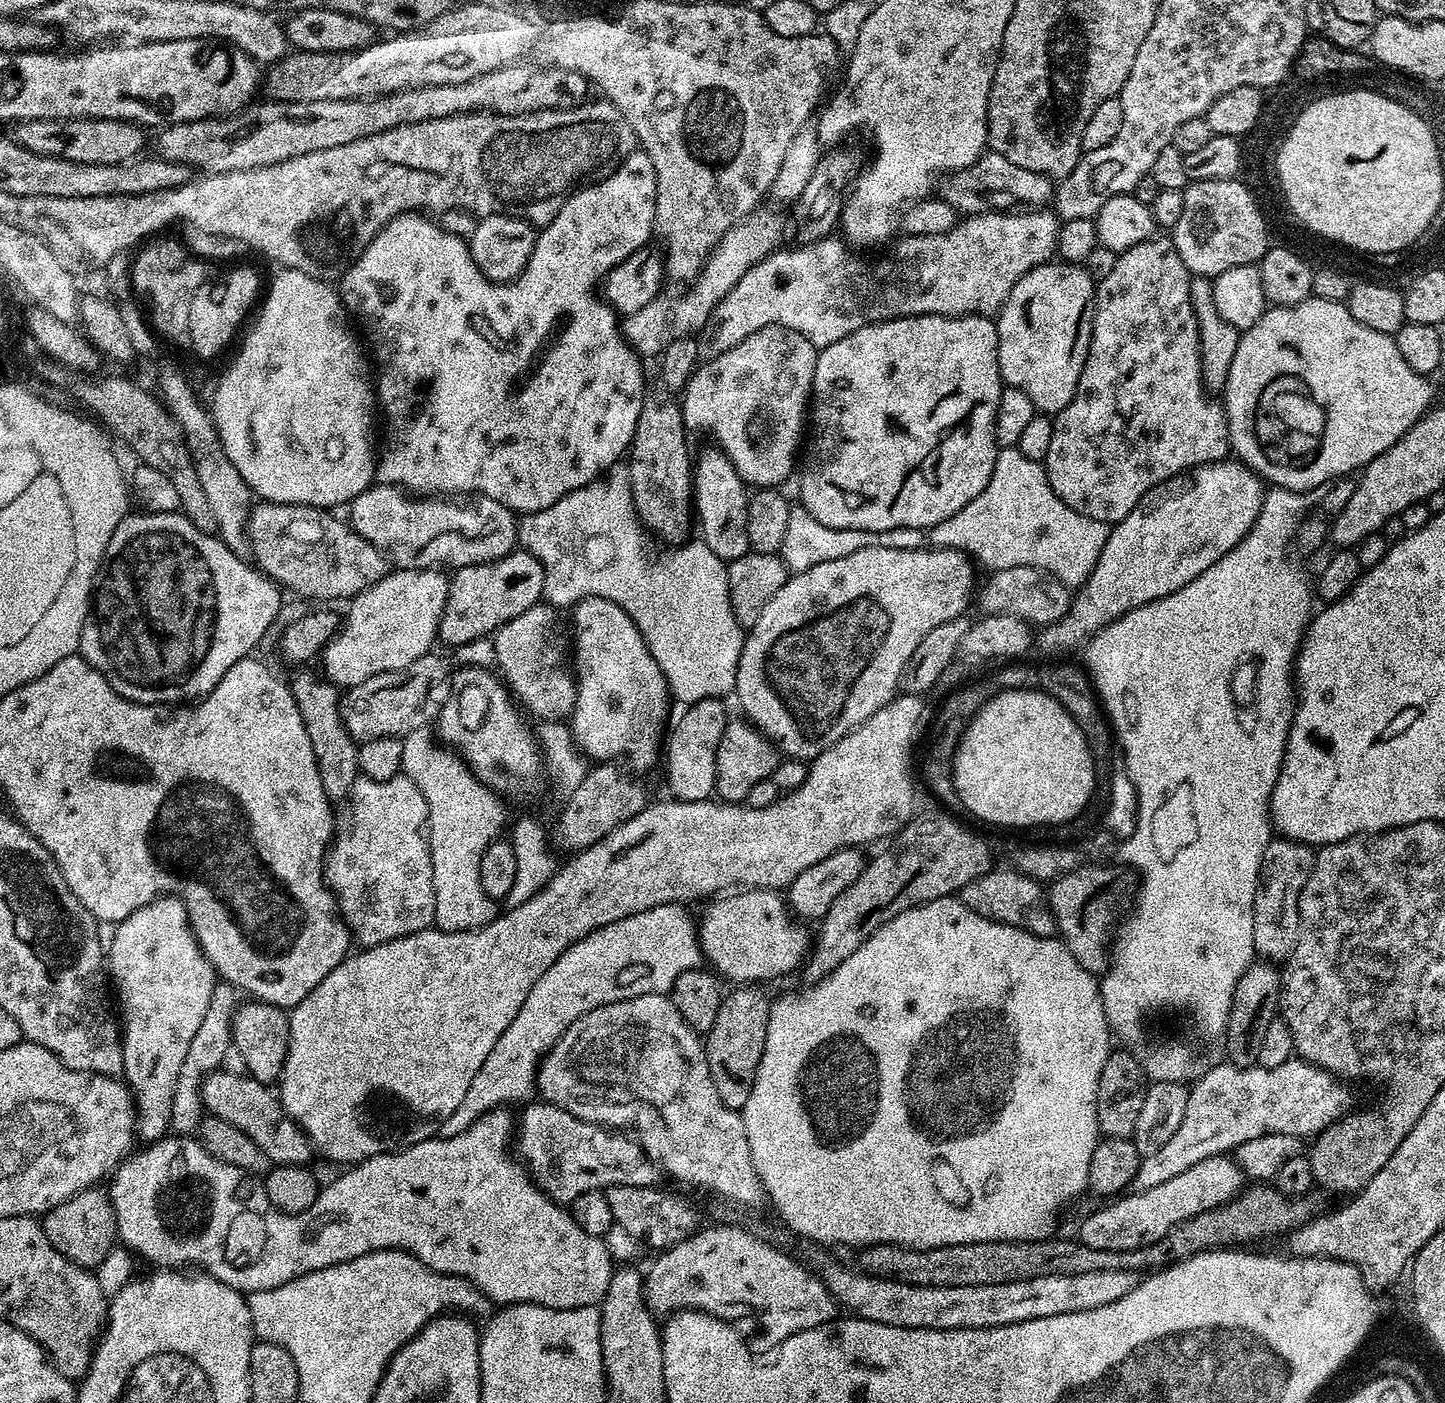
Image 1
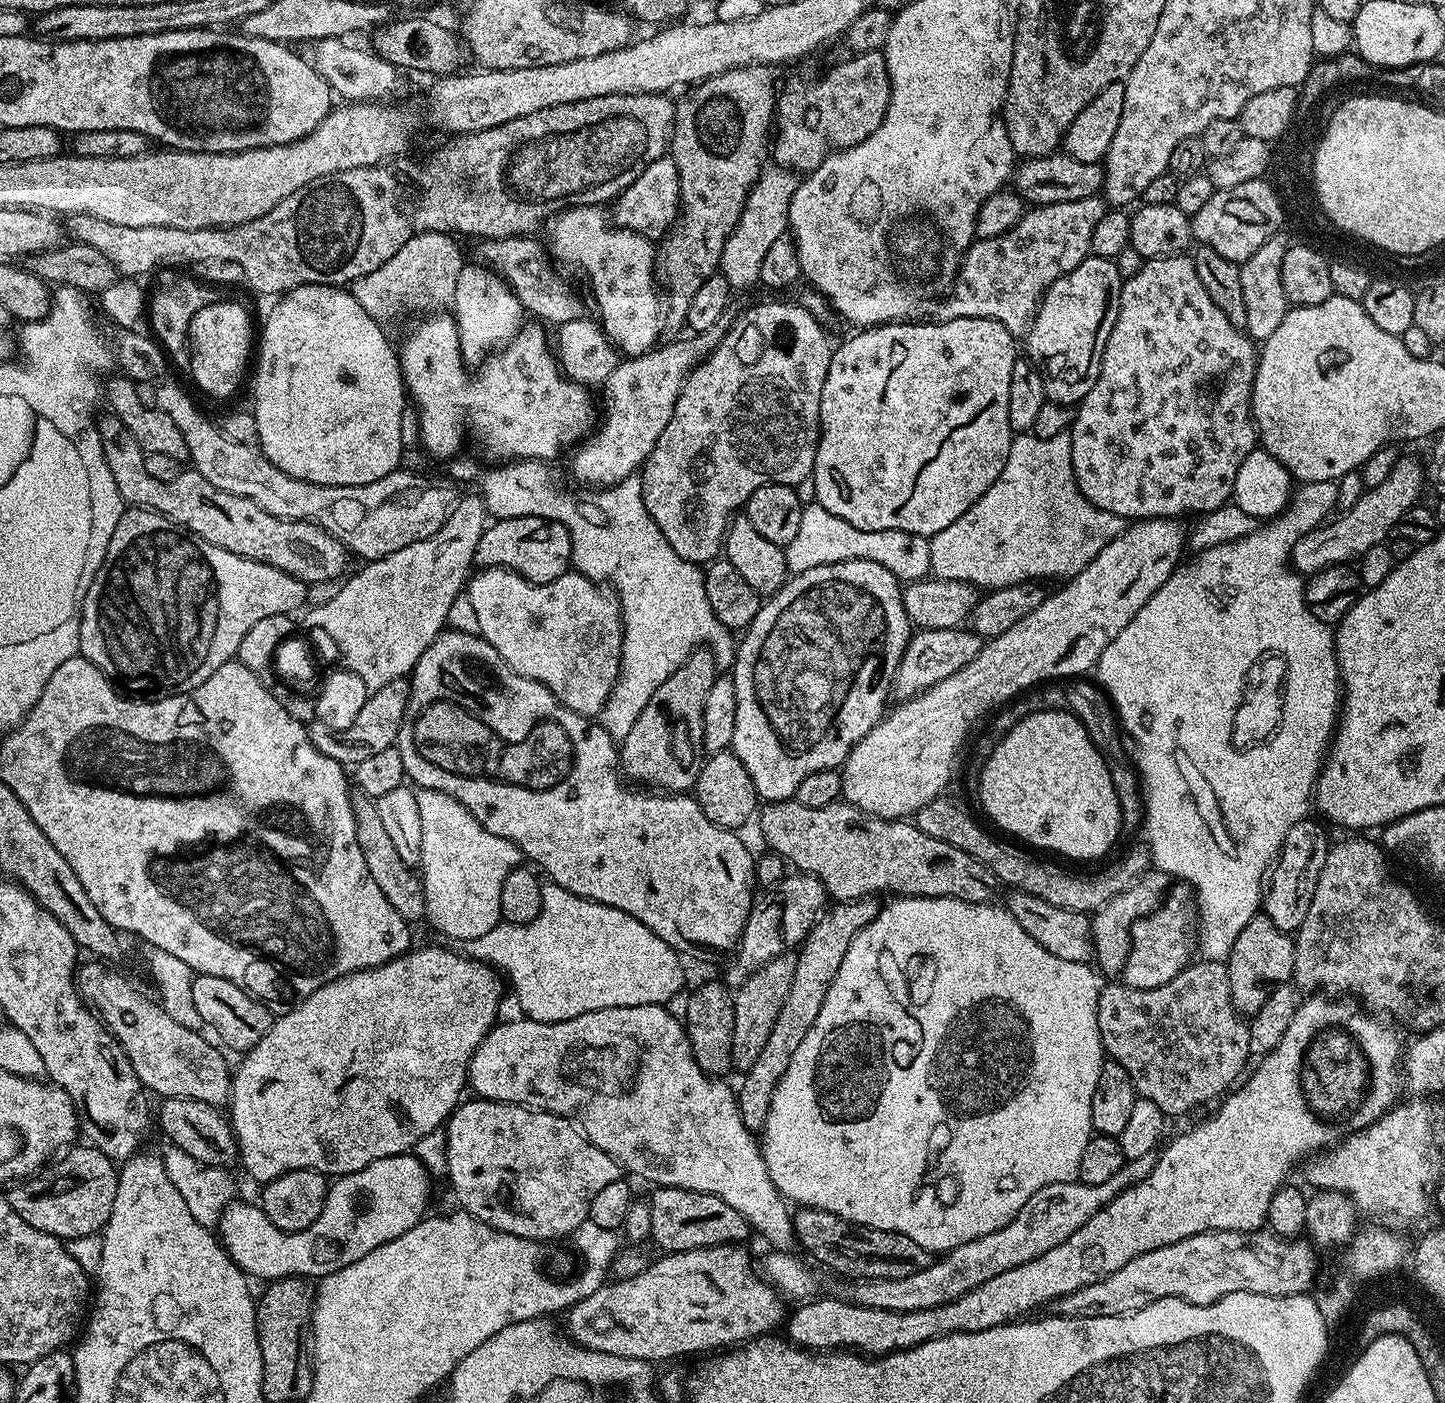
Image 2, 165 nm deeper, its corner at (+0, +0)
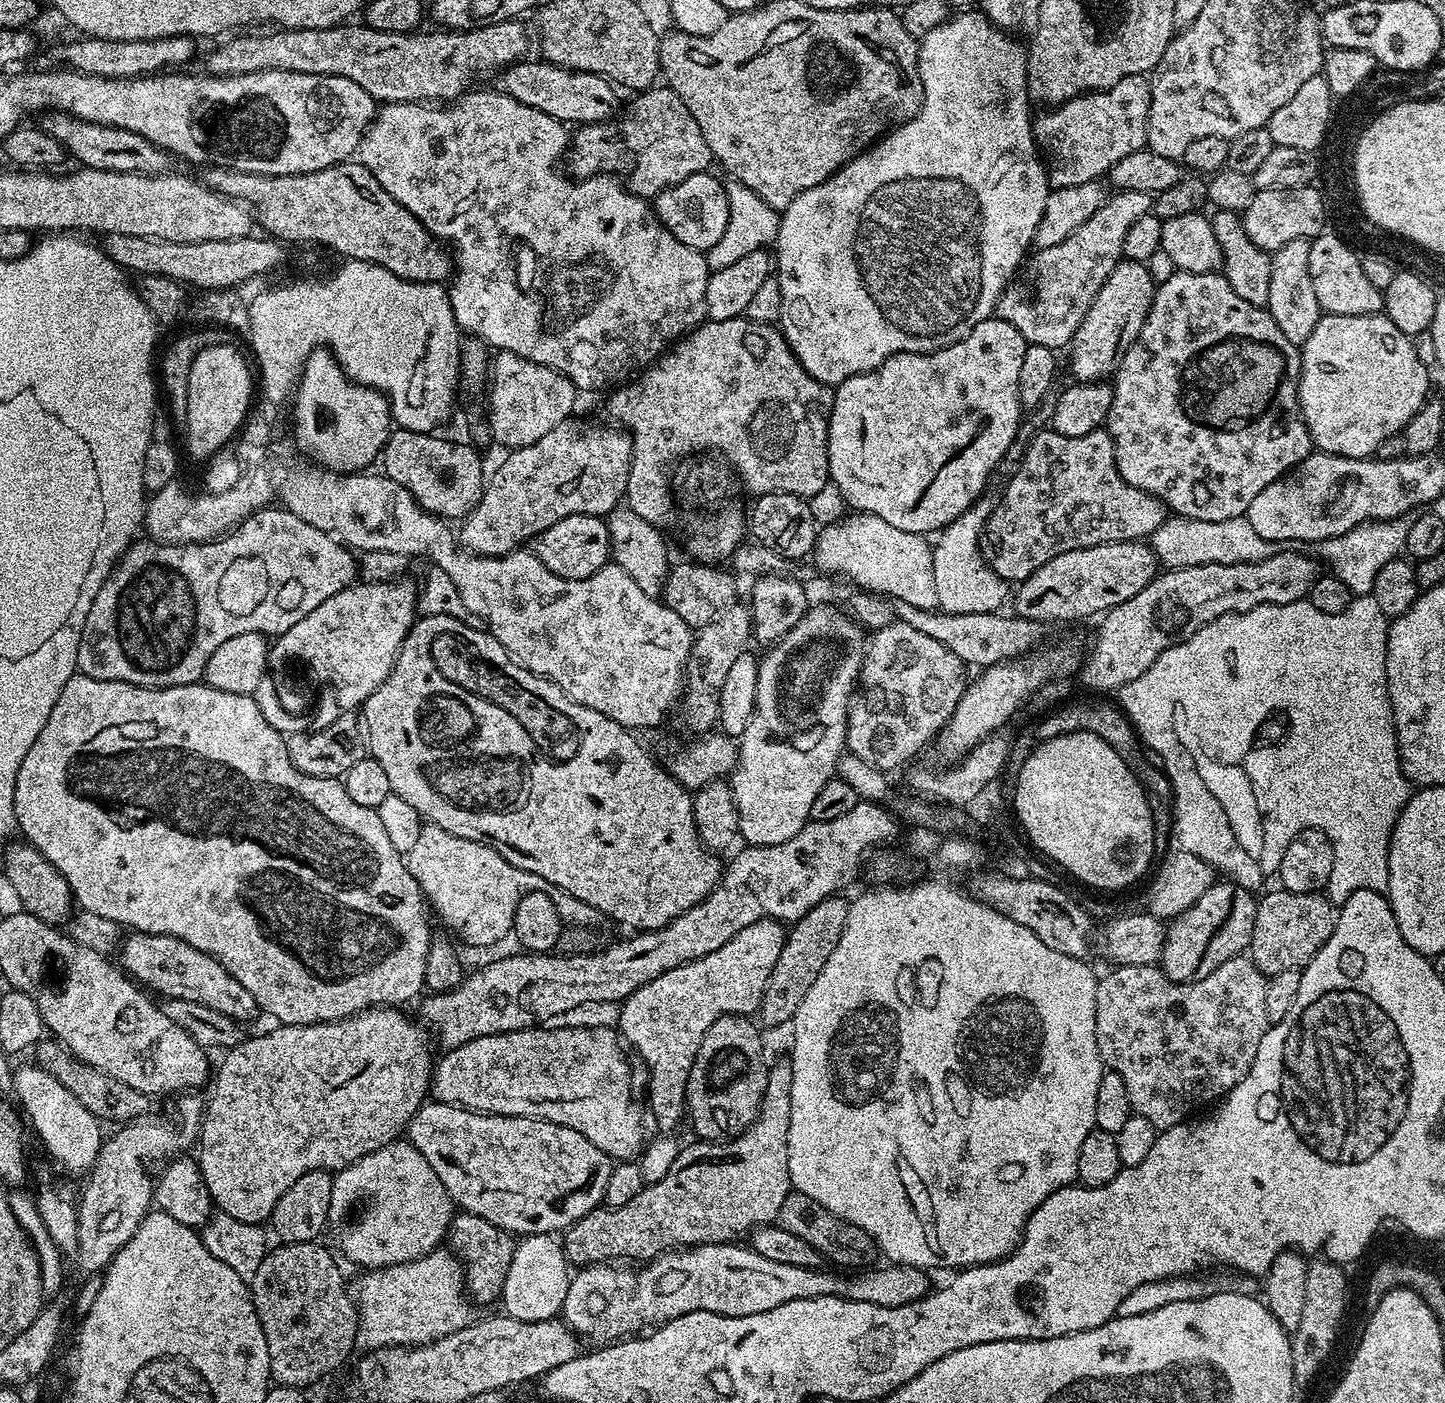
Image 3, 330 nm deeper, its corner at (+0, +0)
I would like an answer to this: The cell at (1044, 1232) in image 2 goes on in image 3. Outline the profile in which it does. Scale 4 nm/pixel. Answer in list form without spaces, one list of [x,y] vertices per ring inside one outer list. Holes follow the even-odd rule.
[[[740,1242],[694,1244],[661,1252],[647,1261],[646,1266],[637,1267],[640,1268],[637,1272],[632,1269],[635,1267],[620,1262],[589,1263],[571,1277],[562,1319],[577,1337],[603,1346],[694,1310],[723,1316],[745,1316],[774,1310],[774,1306],[782,1306],[782,1302],[823,1296],[841,1296],[847,1300],[893,1308],[920,1300],[930,1291],[929,1273],[923,1268],[889,1263],[884,1266],[888,1268],[872,1266],[848,1275],[824,1266],[807,1268],[774,1262],[770,1258],[762,1258],[762,1254],[752,1247],[744,1245],[743,1248],[742,1245]]]

